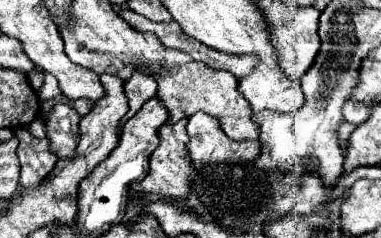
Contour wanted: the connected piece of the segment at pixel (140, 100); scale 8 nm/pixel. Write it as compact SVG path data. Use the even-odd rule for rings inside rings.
M135 68L135 72L133 72L133 76L127 80L127 84L125 84L125 92L127 92L127 98L129 98L129 112L127 112L127 116L125 116L125 120L127 118L131 118L131 116L135 116L137 112L139 112L139 108L149 100L149 98L153 98L155 96L155 92L157 92L157 82L155 82L155 78L153 78L153 74L151 72L143 72L141 68Z

